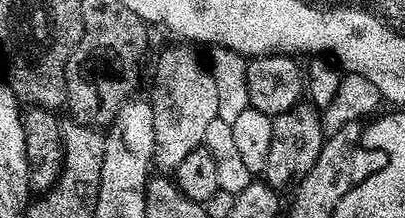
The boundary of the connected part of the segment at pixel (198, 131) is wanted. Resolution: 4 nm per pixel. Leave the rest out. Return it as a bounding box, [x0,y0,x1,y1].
[149,49,218,171]

